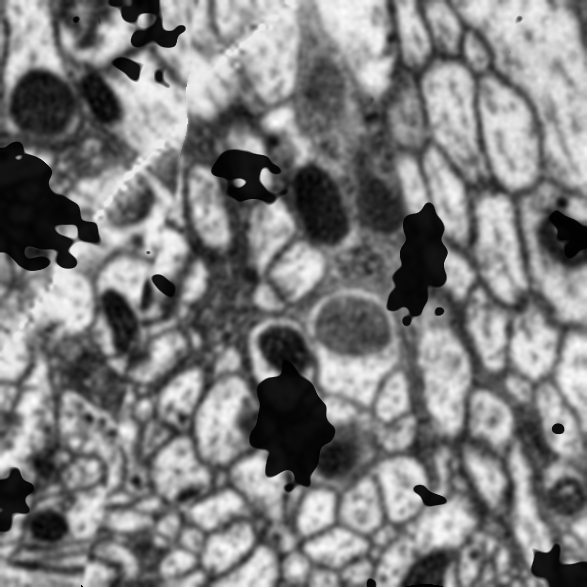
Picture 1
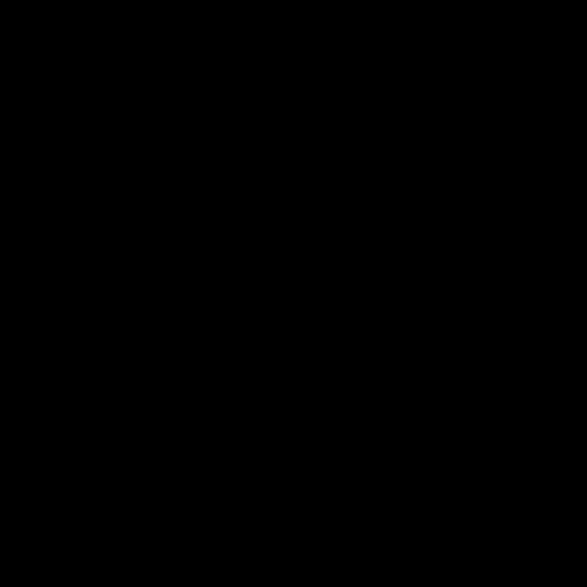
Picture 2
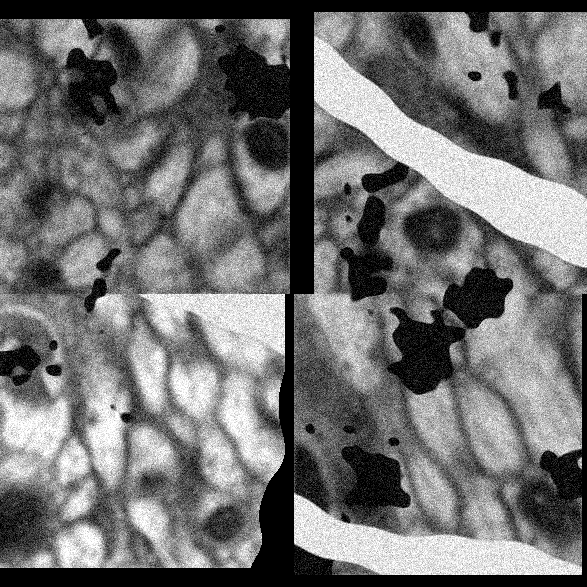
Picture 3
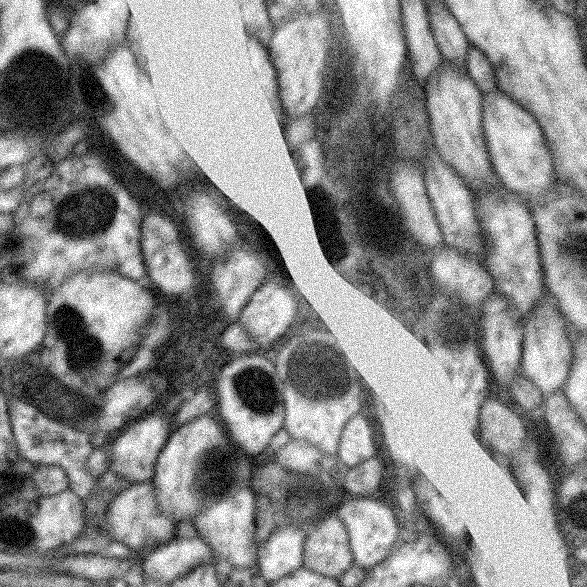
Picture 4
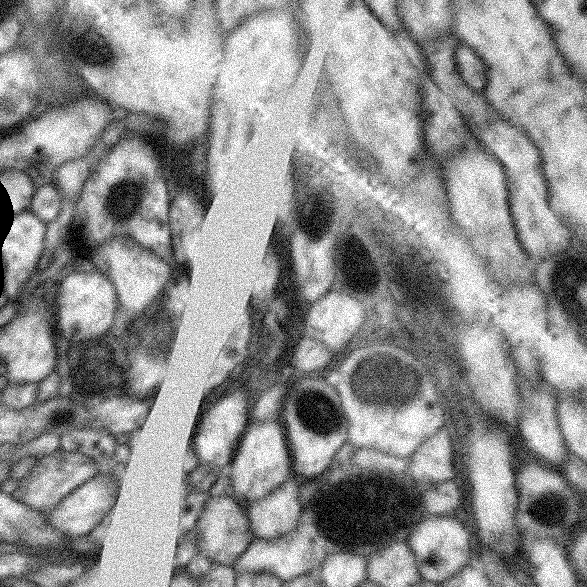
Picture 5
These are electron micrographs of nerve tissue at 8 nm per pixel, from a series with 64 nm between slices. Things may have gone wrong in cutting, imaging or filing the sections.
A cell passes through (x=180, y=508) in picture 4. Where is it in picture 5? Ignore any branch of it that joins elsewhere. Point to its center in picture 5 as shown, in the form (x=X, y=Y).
(x=261, y=465)

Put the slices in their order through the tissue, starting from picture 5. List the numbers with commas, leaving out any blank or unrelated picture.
5, 3, 1, 4

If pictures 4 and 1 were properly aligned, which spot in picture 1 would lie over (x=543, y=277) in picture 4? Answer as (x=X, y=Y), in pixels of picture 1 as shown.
(x=525, y=264)

